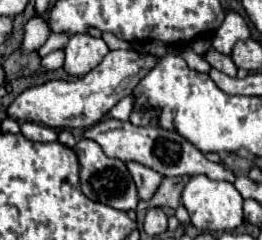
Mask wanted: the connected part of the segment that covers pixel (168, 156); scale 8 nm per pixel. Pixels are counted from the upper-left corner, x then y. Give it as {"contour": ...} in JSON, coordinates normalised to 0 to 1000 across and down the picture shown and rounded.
{"contour":[[[431,488],[393,496],[378,513],[363,513],[355,529],[324,538],[317,554],[324,579],[347,579],[363,596],[385,604],[385,621],[439,663],[462,671],[523,671],[553,696],[576,696],[584,713],[630,729],[630,738],[668,738],[668,729],[790,729],[798,746],[844,746],[844,754],[874,754],[897,763],[905,729],[866,704],[844,679],[805,679],[782,663],[782,646],[714,579],[698,579],[676,546],[637,546],[592,521],[561,521],[561,529],[515,529],[492,504],[447,504]]]}

